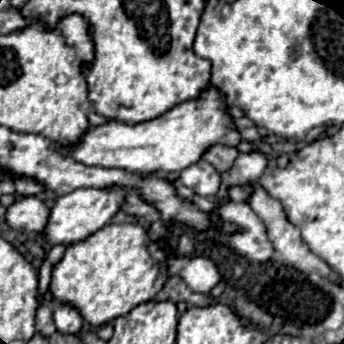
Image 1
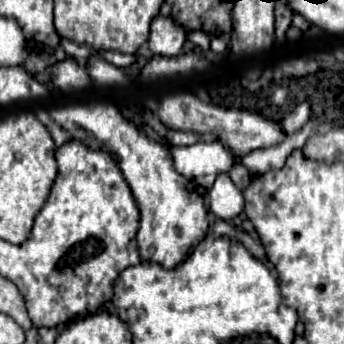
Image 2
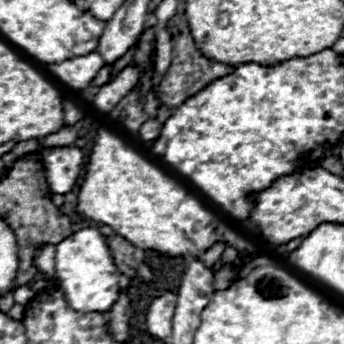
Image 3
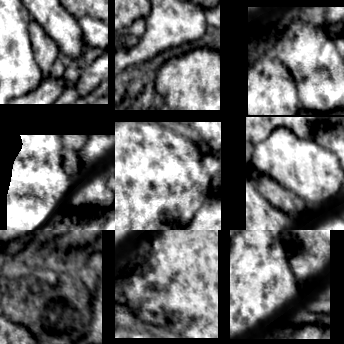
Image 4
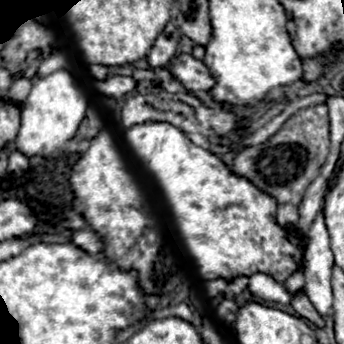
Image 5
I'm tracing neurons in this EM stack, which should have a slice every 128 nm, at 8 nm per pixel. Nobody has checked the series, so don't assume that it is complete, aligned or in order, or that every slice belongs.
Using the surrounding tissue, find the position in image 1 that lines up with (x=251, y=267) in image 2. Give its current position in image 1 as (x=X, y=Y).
(x=304, y=126)

